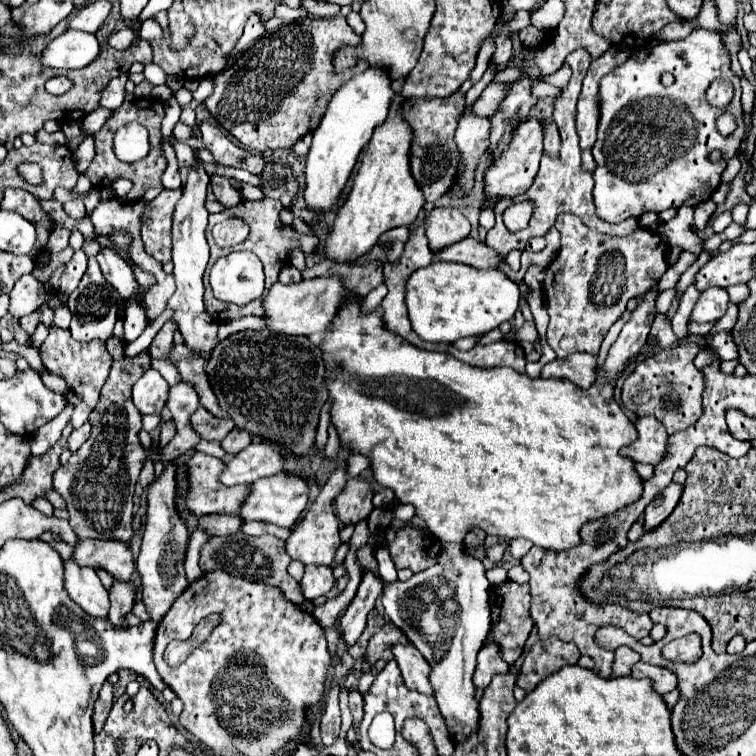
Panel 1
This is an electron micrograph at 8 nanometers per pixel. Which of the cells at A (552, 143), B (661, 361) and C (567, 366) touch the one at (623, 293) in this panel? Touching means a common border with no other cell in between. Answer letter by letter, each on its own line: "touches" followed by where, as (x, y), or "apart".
A: apart
B: apart
C: touches (578, 352)

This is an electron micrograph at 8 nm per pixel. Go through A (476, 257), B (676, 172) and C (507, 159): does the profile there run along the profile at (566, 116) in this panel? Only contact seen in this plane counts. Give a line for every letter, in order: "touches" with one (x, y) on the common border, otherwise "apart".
A: touches (493, 250)
B: touches (595, 210)
C: touches (528, 187)

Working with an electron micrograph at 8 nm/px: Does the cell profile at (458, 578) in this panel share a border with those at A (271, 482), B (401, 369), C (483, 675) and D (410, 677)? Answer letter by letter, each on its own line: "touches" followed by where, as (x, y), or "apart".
A: apart
B: touches (451, 542)
C: touches (475, 667)
D: touches (428, 666)

